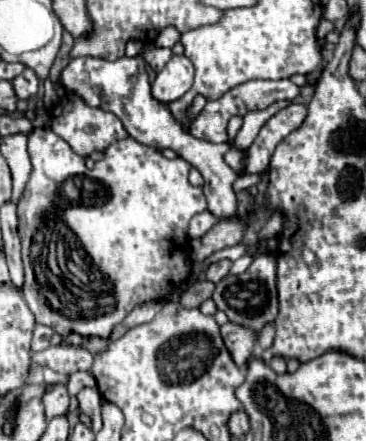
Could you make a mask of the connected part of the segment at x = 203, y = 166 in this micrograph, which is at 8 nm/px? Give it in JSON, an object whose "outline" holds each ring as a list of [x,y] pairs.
{"outline":[[[142,53],[136,57],[120,57],[116,61],[96,59],[96,57],[70,59],[70,63],[60,73],[60,83],[64,85],[66,91],[82,97],[86,101],[86,105],[114,113],[122,121],[122,125],[130,133],[130,137],[136,139],[138,143],[158,149],[158,151],[162,151],[162,149],[176,151],[182,159],[186,159],[192,167],[196,167],[202,173],[204,181],[206,181],[204,195],[206,195],[210,213],[214,213],[218,219],[236,215],[238,209],[236,209],[236,195],[232,191],[232,183],[236,181],[238,175],[224,161],[224,155],[230,149],[228,143],[216,145],[216,143],[194,137],[172,115],[172,111],[168,109],[166,103],[152,97],[146,61],[144,61]]]}

